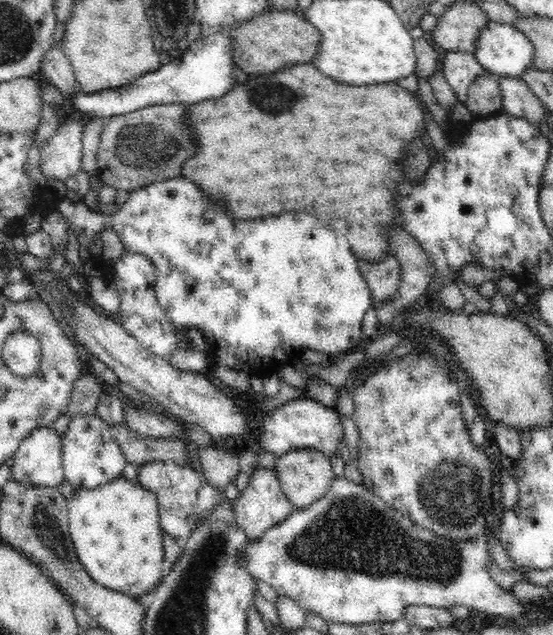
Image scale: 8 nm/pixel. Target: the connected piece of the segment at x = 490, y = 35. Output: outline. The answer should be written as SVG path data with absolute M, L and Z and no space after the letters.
M490 22L489 27L481 31L474 54L479 65L488 73L517 78L532 66L534 47L528 37L514 26Z

